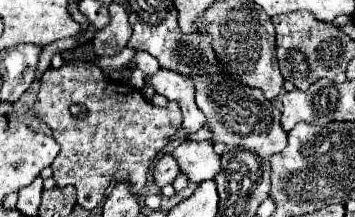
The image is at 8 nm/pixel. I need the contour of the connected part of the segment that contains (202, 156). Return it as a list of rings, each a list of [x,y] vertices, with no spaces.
[[[185,141],[171,155],[177,159],[179,171],[197,185],[213,179],[221,171],[221,157],[213,151],[213,143]]]

